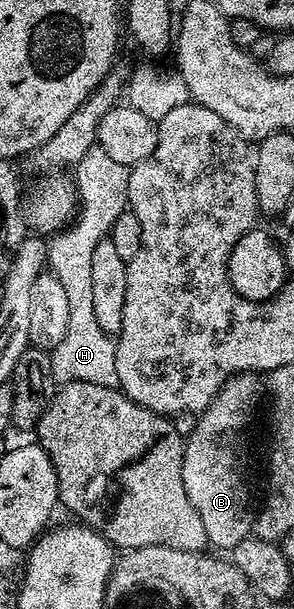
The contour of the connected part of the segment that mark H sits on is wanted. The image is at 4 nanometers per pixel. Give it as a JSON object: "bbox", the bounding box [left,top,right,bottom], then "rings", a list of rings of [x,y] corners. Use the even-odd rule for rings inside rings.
{"bbox":[47,145,129,386],"rings":[[[94,145],[74,167],[74,183],[78,209],[74,221],[48,242],[47,269],[62,284],[70,304],[70,320],[62,344],[52,351],[52,375],[57,383],[89,382],[103,386],[116,386],[118,372],[114,368],[115,341],[98,326],[93,311],[93,289],[90,288],[90,258],[94,248],[108,237],[114,220],[128,209],[129,167],[110,160],[100,145]]]}

